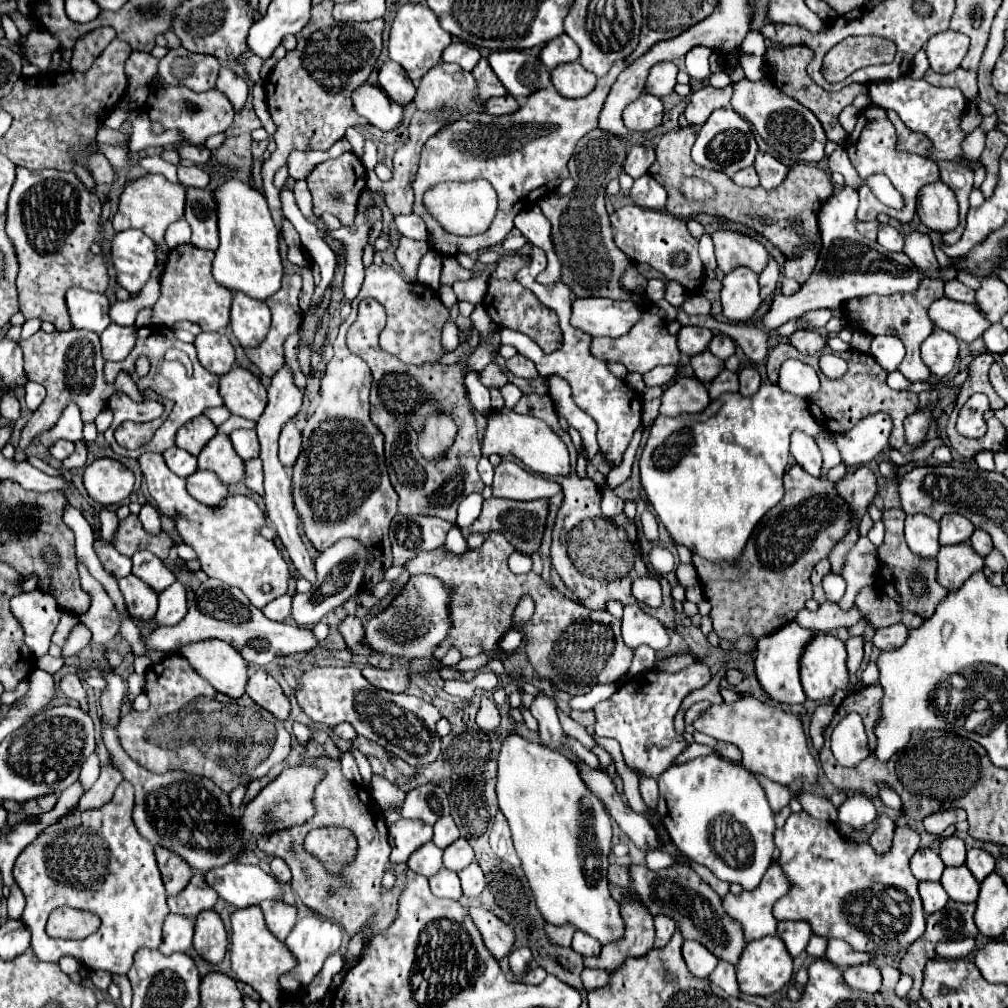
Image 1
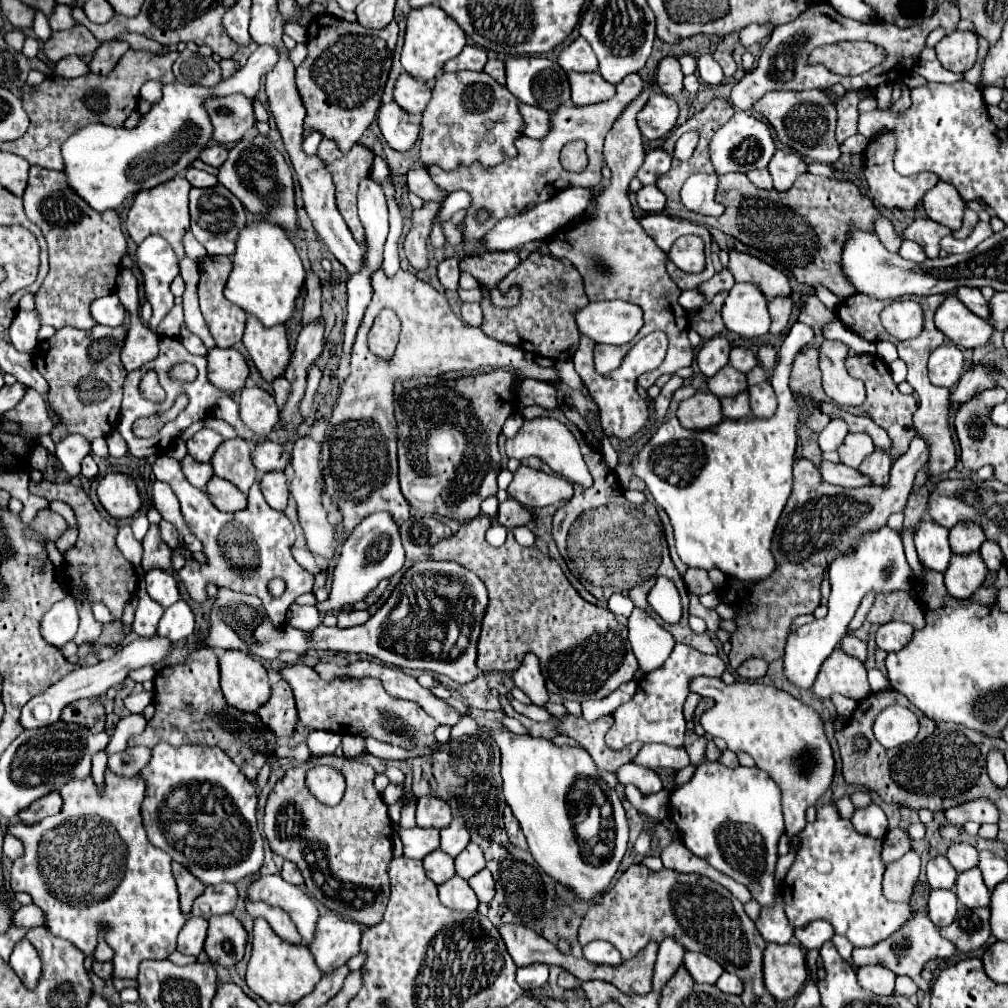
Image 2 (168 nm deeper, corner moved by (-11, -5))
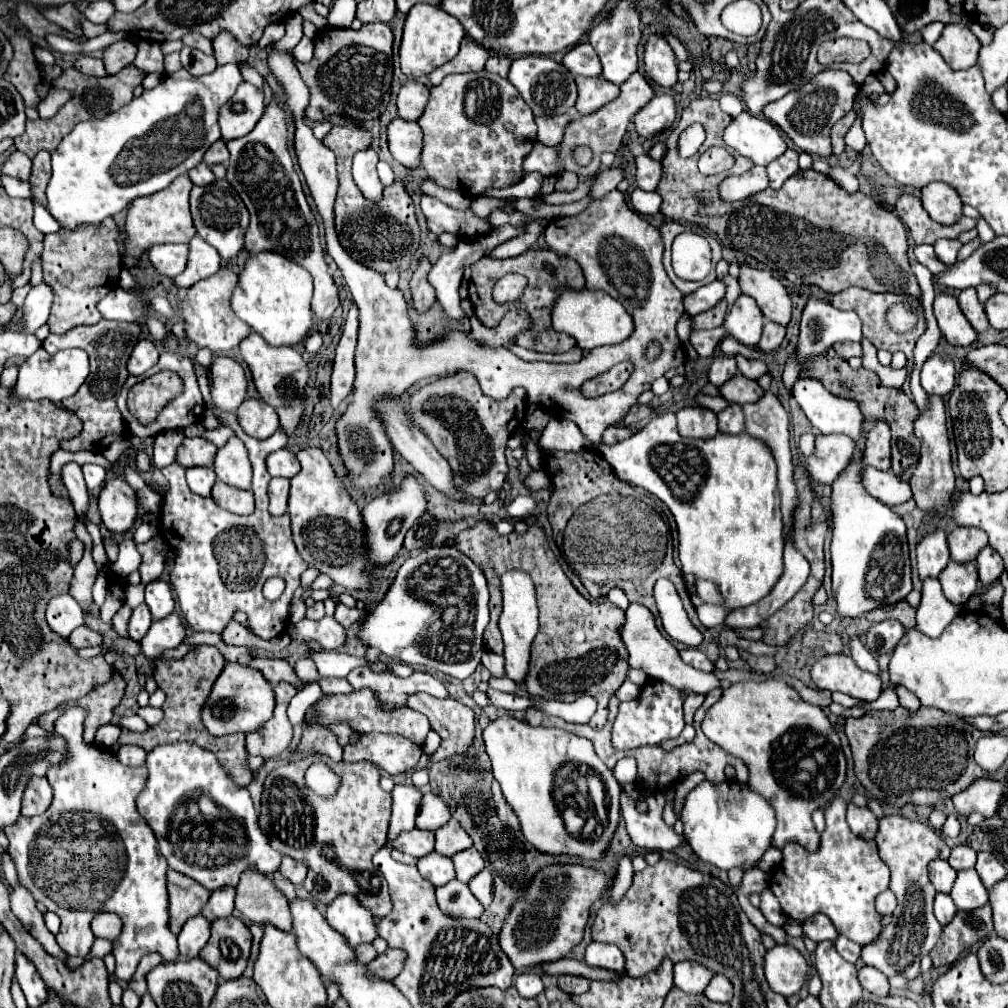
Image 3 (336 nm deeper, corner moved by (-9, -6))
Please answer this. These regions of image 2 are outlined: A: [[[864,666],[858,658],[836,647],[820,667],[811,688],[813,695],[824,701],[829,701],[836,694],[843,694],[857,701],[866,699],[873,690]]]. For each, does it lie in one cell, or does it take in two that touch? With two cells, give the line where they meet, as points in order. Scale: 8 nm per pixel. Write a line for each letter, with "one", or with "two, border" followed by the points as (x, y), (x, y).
A: one

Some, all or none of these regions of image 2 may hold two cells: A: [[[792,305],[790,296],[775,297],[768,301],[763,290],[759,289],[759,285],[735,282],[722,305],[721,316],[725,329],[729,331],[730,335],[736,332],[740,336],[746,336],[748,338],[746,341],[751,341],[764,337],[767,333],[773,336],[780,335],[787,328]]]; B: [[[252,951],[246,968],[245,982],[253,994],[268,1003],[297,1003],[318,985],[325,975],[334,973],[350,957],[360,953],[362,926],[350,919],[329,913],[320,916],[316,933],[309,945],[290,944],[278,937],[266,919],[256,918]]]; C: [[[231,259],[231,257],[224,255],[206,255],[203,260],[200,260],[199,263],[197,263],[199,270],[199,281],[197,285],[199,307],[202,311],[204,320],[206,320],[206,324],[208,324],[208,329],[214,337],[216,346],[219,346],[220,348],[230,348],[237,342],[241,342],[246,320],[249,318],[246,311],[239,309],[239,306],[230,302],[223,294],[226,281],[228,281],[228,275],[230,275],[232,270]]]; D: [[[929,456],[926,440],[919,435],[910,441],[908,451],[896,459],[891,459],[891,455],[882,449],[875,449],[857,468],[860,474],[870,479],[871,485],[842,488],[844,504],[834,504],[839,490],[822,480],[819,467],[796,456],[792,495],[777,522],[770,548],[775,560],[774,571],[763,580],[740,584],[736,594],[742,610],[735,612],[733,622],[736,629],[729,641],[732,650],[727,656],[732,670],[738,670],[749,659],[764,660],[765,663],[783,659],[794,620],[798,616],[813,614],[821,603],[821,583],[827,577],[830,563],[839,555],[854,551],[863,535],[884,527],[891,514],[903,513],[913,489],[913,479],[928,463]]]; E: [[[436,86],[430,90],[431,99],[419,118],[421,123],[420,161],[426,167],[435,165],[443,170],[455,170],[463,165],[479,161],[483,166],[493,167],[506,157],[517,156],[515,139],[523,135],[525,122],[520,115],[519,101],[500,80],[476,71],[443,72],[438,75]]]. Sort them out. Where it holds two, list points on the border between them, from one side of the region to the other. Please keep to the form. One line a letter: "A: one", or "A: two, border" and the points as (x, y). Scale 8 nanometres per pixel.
A: two, border (768, 301), (769, 317), (769, 332)
B: two, border (307, 945), (307, 950), (314, 958), (315, 964), (323, 976)
C: one
D: two, border (893, 459), (888, 480), (884, 484), (871, 485)
E: one

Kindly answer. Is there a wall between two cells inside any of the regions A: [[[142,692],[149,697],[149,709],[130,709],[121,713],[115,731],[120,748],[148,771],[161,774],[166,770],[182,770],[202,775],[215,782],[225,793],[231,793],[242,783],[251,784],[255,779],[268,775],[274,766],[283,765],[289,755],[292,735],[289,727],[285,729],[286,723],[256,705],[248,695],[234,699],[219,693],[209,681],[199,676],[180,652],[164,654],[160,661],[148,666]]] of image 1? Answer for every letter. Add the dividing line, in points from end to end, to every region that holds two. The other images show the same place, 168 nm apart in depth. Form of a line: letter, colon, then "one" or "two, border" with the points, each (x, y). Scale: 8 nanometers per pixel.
A: one

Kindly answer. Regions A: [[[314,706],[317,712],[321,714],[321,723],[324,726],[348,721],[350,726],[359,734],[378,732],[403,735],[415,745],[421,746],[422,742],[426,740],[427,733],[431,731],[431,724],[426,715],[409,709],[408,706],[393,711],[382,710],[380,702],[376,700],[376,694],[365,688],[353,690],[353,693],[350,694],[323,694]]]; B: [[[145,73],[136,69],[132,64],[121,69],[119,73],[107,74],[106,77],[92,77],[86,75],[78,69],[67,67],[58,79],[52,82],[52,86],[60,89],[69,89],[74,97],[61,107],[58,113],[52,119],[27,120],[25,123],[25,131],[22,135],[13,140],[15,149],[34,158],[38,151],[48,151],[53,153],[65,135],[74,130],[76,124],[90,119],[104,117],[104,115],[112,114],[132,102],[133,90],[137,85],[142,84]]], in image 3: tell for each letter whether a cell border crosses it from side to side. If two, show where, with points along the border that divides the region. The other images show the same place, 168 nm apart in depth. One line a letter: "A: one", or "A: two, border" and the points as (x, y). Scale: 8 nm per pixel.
A: one
B: one

